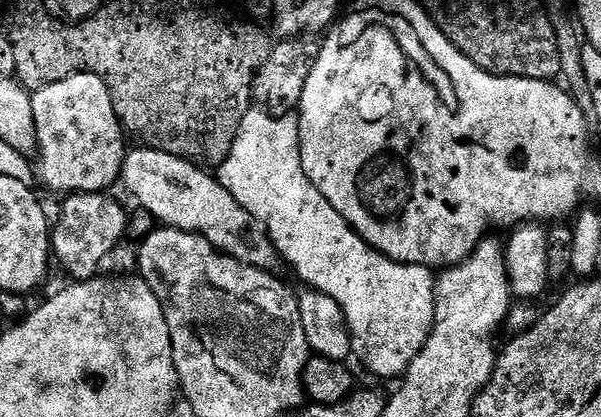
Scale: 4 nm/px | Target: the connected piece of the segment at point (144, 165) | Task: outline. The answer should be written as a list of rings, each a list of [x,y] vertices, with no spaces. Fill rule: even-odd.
[[[135,147],[132,153],[130,150],[123,158],[121,181],[122,184],[127,184],[128,191],[139,200],[140,207],[145,212],[152,213],[159,220],[156,222],[160,226],[180,229],[186,233],[196,233],[198,237],[204,237],[220,253],[226,253],[227,256],[258,269],[271,271],[276,268],[275,264],[280,264],[281,258],[276,253],[263,226],[253,220],[249,211],[245,211],[241,203],[237,203],[237,199],[233,199],[230,191],[208,170],[200,169],[199,166],[185,159],[162,153],[156,149]]]

